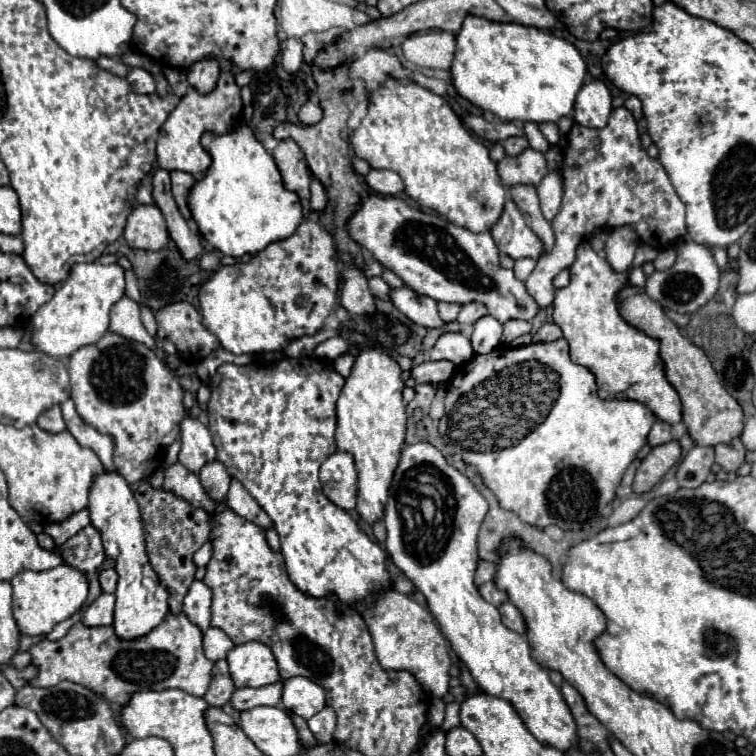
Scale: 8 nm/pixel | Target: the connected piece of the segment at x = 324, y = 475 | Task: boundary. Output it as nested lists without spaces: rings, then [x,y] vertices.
[[[347,452],[331,454],[319,470],[319,480],[323,486],[323,494],[343,510],[355,508],[357,496],[357,470],[353,464],[353,456]]]

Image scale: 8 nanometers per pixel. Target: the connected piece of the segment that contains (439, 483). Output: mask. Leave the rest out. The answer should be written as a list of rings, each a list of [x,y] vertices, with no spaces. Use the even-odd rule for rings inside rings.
[[[419,442],[419,444],[405,446],[401,452],[399,466],[395,470],[395,478],[393,478],[391,492],[389,492],[389,502],[385,508],[385,518],[383,518],[385,526],[387,526],[385,546],[387,546],[387,552],[393,560],[393,564],[413,582],[413,586],[417,590],[421,590],[425,594],[427,606],[429,606],[431,614],[435,616],[435,620],[439,622],[441,632],[451,642],[451,648],[455,650],[455,654],[465,662],[465,666],[469,668],[469,672],[475,678],[475,682],[479,684],[479,688],[489,696],[505,698],[517,710],[517,714],[525,722],[527,730],[539,742],[555,746],[557,750],[567,750],[575,744],[575,722],[573,722],[573,714],[571,714],[567,702],[561,696],[561,690],[551,682],[549,672],[533,660],[527,638],[509,630],[501,622],[499,610],[481,598],[481,594],[473,582],[477,562],[479,562],[477,532],[487,514],[485,504],[487,504],[487,500],[477,492],[473,482],[467,476],[463,476],[459,470],[455,470],[451,464],[447,464],[445,456],[433,444]],[[423,496],[431,496],[437,506],[437,514],[435,514],[433,522],[425,522],[423,518],[419,518],[419,512],[421,512],[419,500]]]

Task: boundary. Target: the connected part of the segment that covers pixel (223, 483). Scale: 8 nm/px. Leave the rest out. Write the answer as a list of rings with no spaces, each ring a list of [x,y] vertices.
[[[215,460],[215,462],[209,462],[201,472],[199,472],[199,478],[201,478],[201,484],[205,488],[205,492],[215,500],[215,502],[223,502],[225,500],[225,494],[229,490],[229,482],[231,482],[231,476],[227,474],[225,466]]]

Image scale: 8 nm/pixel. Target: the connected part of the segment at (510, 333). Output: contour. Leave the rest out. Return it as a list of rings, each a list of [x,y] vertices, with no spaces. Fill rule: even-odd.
[[[509,320],[503,324],[503,336],[501,336],[501,342],[503,344],[511,344],[517,336],[521,334],[527,334],[531,332],[531,324],[525,322],[525,320]]]

